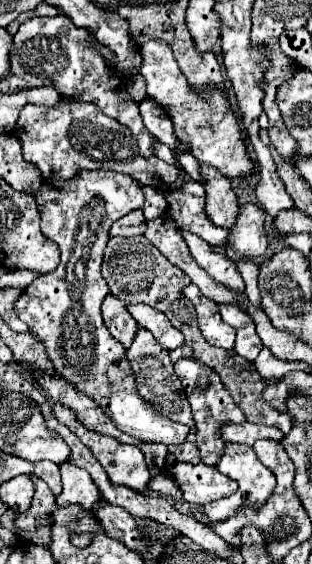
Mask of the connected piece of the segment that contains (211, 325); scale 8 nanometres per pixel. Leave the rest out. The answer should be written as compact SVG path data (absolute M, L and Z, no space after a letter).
M189 284L185 288L185 296L195 306L197 320L199 320L199 330L201 330L203 338L211 346L217 346L217 348L223 348L223 350L231 350L233 344L235 344L235 328L221 320L217 304L213 304L209 298L205 298L195 284Z

